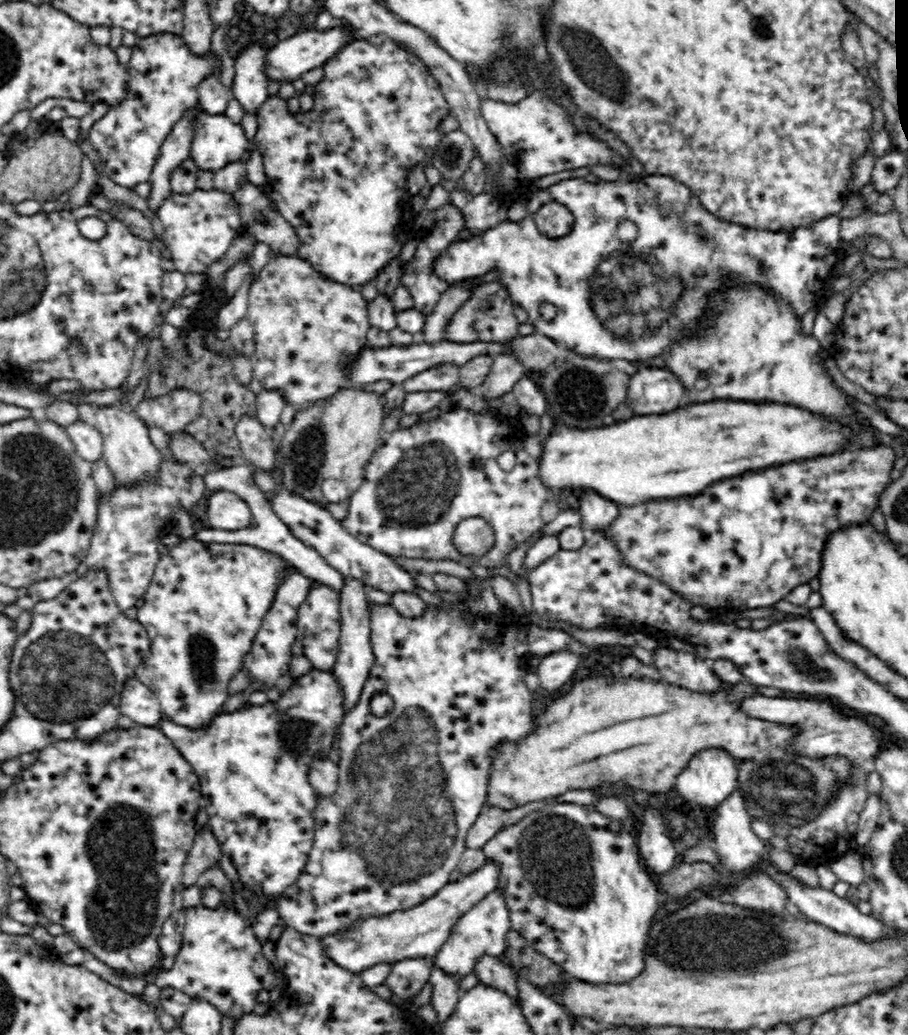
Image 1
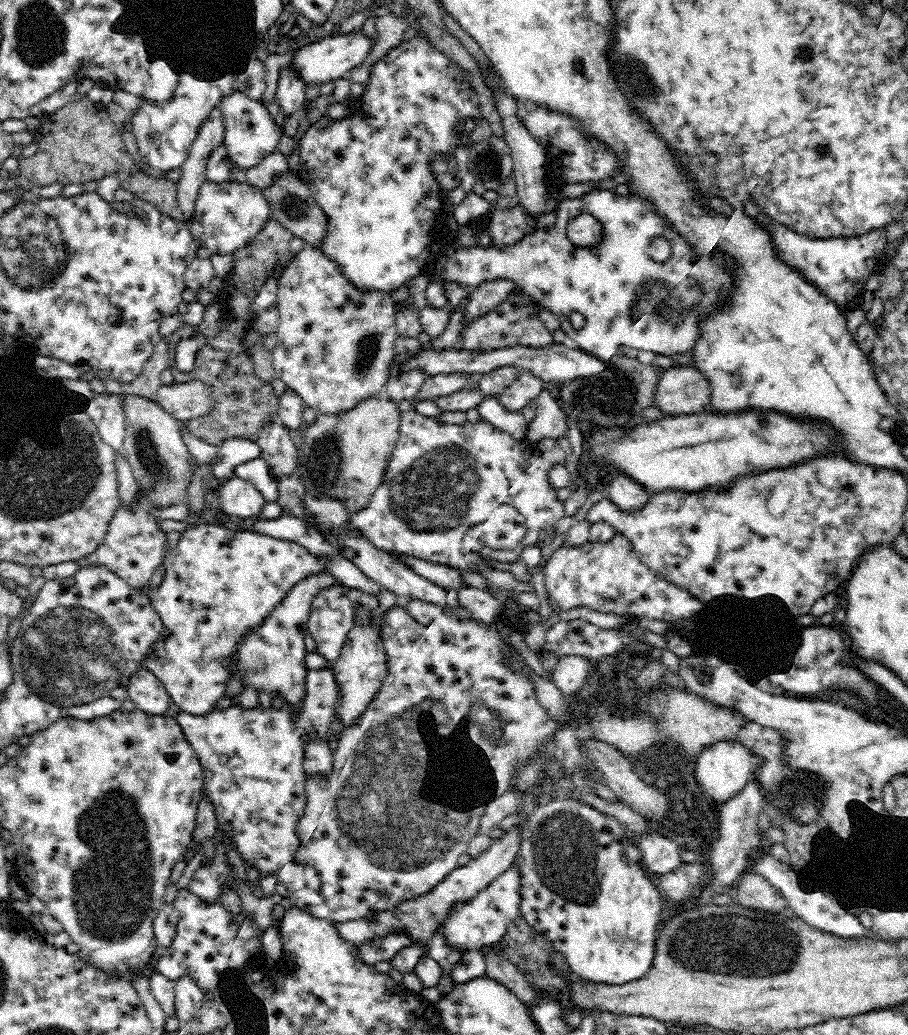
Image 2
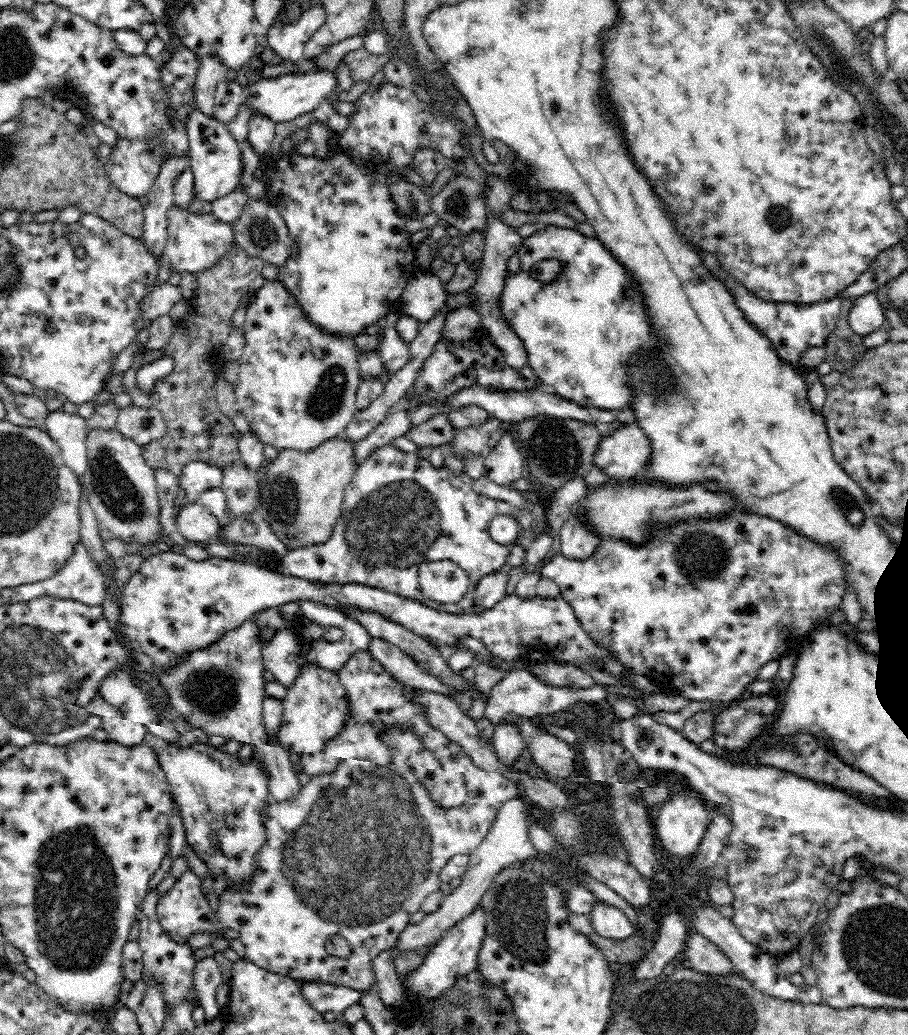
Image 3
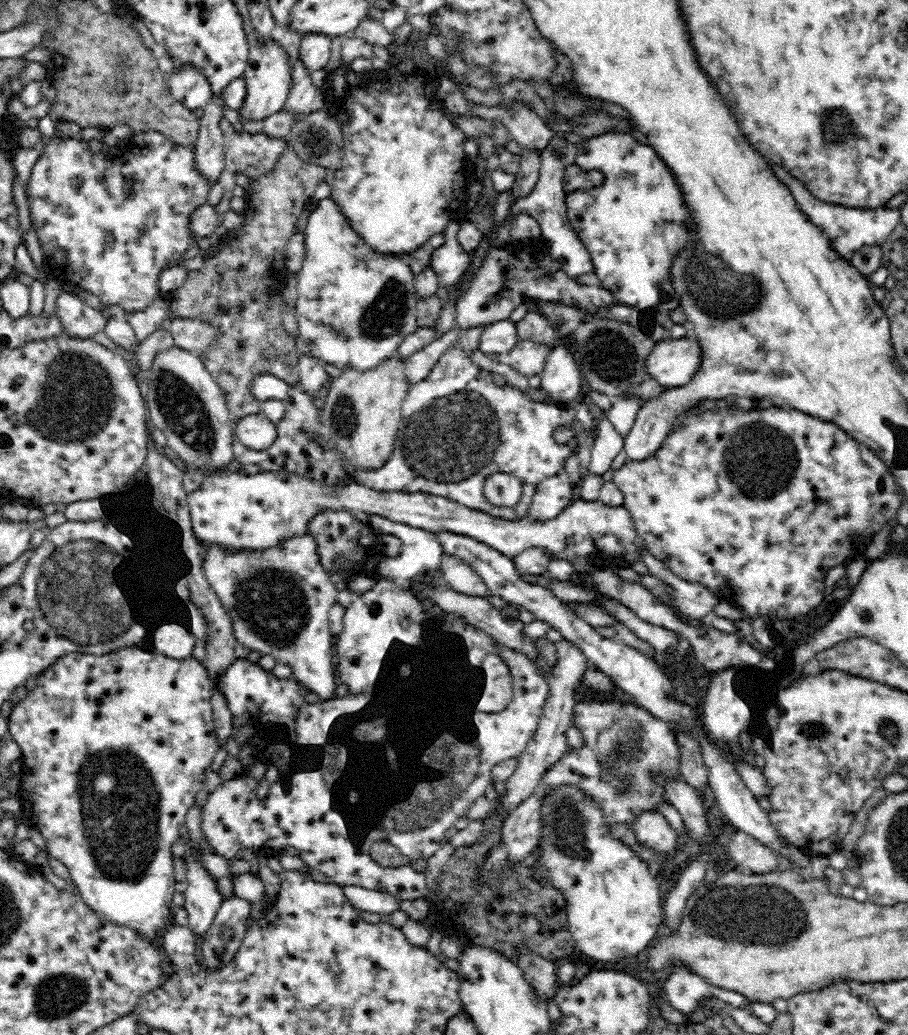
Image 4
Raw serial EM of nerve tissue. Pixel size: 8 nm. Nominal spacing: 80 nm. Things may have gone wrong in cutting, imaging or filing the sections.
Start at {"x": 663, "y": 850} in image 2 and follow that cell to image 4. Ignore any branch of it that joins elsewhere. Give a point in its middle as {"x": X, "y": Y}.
{"x": 651, "y": 829}

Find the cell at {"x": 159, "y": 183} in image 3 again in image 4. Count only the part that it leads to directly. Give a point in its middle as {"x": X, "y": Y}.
{"x": 210, "y": 150}

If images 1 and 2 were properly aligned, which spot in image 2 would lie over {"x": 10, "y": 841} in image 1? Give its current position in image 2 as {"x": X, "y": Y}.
{"x": 7, "y": 815}

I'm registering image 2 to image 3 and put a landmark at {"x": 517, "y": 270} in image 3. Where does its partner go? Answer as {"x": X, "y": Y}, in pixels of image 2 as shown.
{"x": 550, "y": 235}

